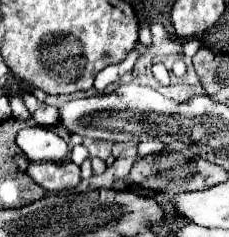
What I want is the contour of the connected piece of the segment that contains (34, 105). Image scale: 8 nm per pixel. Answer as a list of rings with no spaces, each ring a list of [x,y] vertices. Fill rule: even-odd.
[[[19,91],[17,95],[23,99],[23,103],[25,103],[25,107],[29,109],[31,117],[35,119],[35,123],[39,123],[39,125],[43,125],[43,127],[59,125],[59,113],[57,113],[55,107],[51,107],[51,105],[47,105],[47,103],[43,103],[43,101],[39,101],[39,99],[33,97],[31,93]]]

